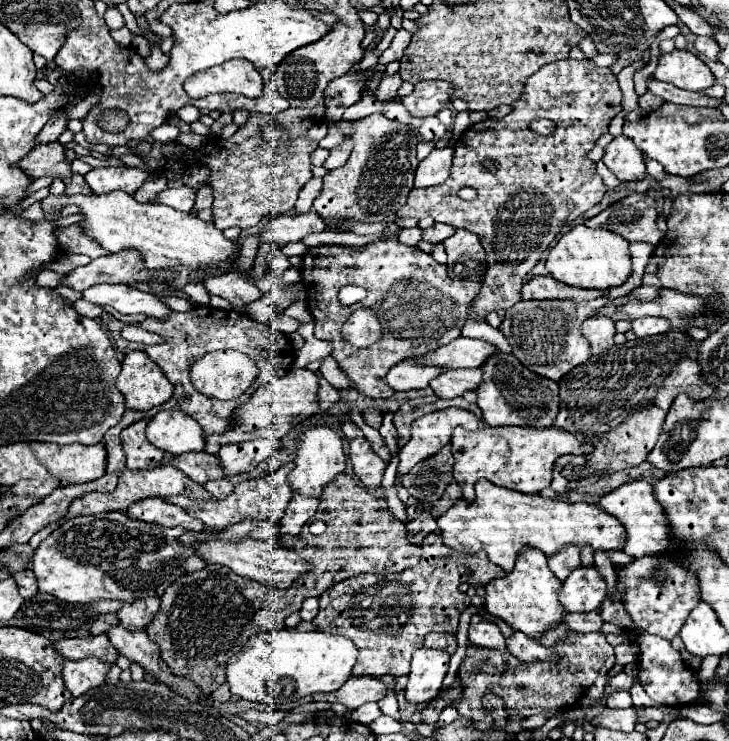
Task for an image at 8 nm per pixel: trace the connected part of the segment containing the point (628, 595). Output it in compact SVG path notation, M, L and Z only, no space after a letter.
M669 554L663 556L643 556L633 564L619 570L619 578L625 584L625 608L631 614L633 622L649 634L673 640L681 626L685 624L689 612L699 602L699 582L685 568L673 564L675 560Z

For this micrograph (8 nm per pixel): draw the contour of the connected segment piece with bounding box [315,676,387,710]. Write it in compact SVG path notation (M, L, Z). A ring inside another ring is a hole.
M351 676L337 692L317 694L317 702L339 702L349 710L355 710L367 702L379 702L387 694L387 686L373 676Z

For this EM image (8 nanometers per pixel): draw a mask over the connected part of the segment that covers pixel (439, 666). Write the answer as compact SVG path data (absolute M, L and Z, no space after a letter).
M419 648L411 660L405 698L411 704L431 702L437 696L447 670L449 670L449 654L445 650Z

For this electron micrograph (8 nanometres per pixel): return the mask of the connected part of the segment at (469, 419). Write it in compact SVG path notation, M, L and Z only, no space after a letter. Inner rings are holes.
M447 408L421 416L411 426L411 440L399 452L397 478L403 478L415 464L427 460L429 456L435 456L439 448L449 444L455 426L463 426L467 430L481 430L485 428L485 422L469 410Z

